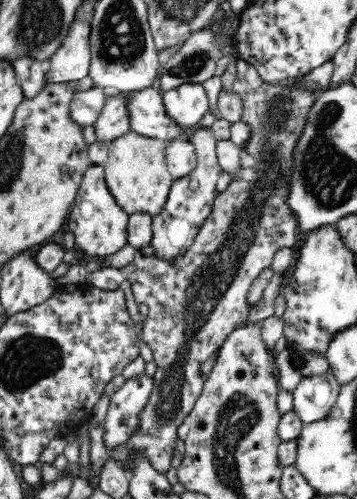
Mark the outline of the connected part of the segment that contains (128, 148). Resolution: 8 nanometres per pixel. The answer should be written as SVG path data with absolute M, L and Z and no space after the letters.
M130 130L115 138L109 146L107 160L103 165L106 183L116 203L128 214L146 212L158 214L168 198L168 193L175 182L170 175L165 157L167 141L148 138Z

